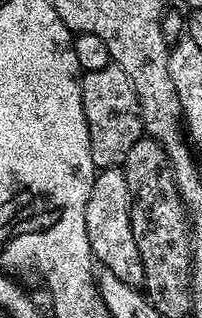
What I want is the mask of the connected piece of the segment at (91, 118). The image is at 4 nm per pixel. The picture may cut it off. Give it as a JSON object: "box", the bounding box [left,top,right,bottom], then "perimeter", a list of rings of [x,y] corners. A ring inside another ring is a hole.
{"box":[80,63,143,169],"perimeter":[[[110,63],[103,70],[91,70],[80,77],[81,101],[83,102],[83,114],[87,118],[87,130],[89,131],[89,149],[91,150],[91,162],[94,169],[116,168],[124,165],[127,154],[131,154],[131,146],[143,138],[143,125],[141,122],[141,107],[137,101],[135,90],[131,86],[131,78],[118,64]]]}

